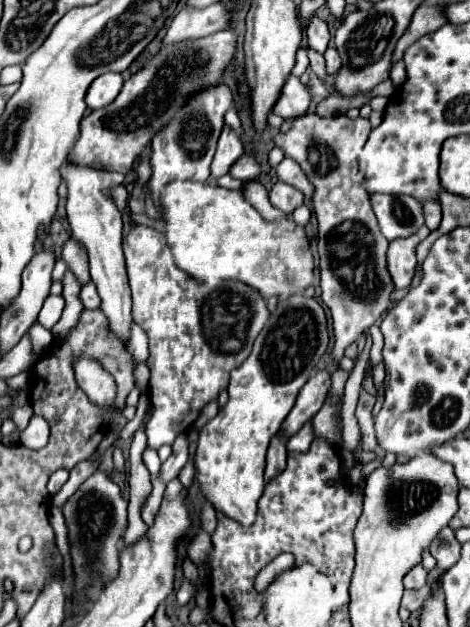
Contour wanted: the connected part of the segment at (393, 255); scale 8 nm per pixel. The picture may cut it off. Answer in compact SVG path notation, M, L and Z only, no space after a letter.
M423 226L417 234L409 238L399 238L389 244L387 250L387 270L391 274L395 290L411 286L417 258L415 258L415 248L419 242L423 242L429 236L429 228Z

